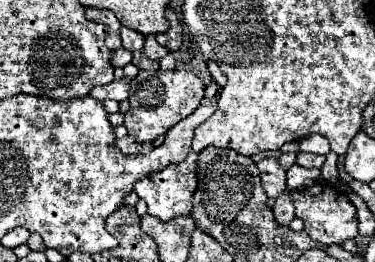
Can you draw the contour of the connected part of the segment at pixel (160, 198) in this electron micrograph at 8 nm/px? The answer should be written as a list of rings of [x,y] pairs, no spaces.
[[[191,152],[183,162],[167,166],[149,178],[143,178],[137,182],[135,192],[141,200],[147,202],[147,214],[159,218],[159,220],[171,220],[175,216],[187,216],[191,214],[191,198],[197,186],[197,152]]]

